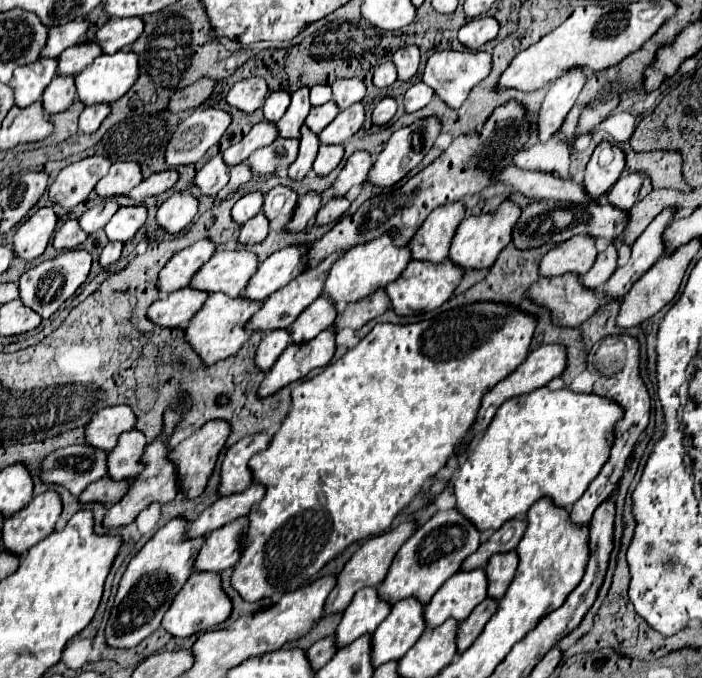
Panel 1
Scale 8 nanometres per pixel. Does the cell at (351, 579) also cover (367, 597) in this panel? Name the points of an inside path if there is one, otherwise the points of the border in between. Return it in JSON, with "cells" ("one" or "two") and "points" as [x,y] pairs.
{"cells":"two","points":[[342,613],[344,613],[344,610],[346,610],[346,608],[350,605],[352,598],[354,598],[354,596],[362,588],[377,587]]}

